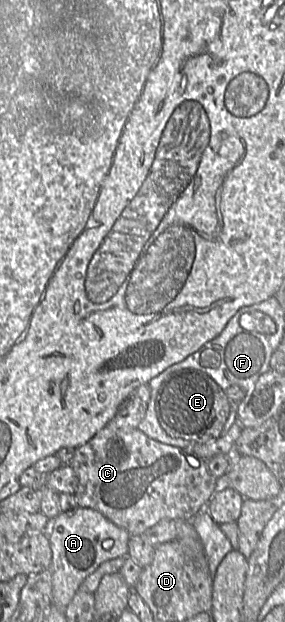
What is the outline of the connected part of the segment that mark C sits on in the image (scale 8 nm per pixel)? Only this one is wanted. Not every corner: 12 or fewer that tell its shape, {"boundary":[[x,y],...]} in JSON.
{"boundary":[[137,428],[76,448],[80,507],[131,535],[191,520],[207,461]]}

